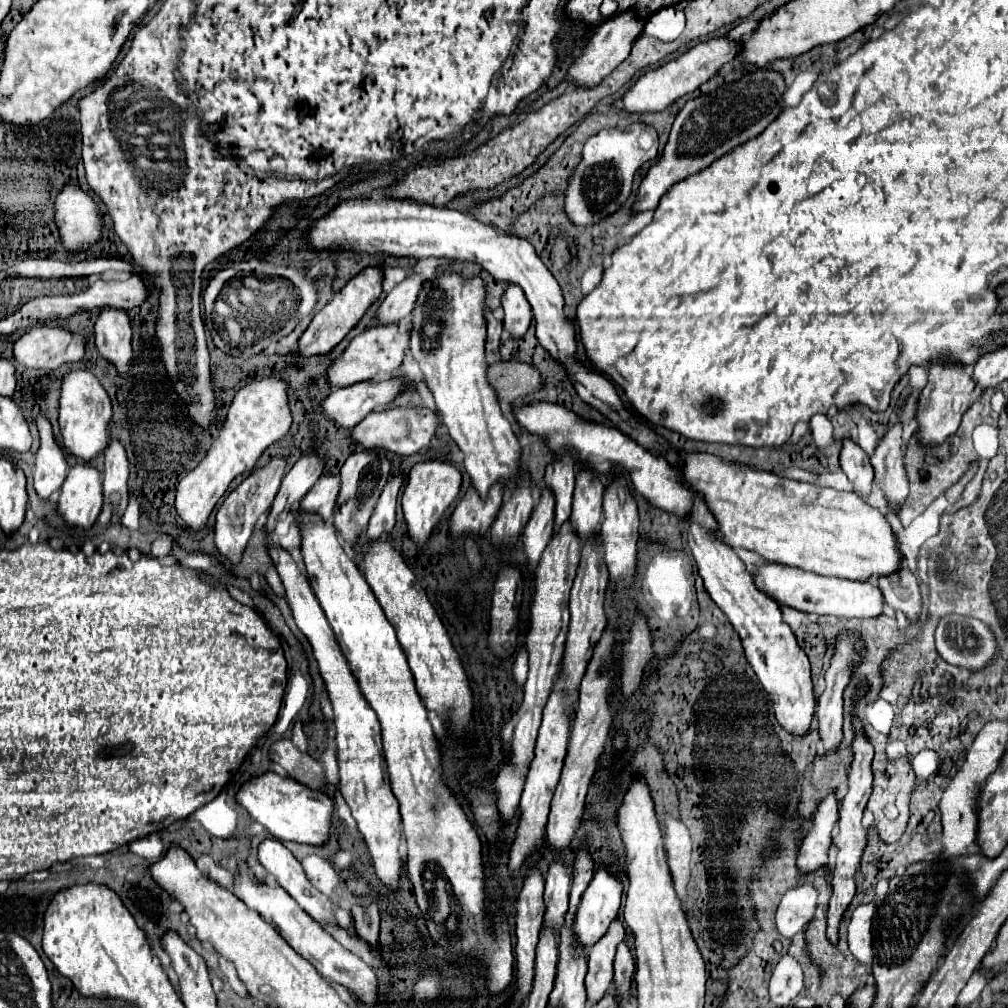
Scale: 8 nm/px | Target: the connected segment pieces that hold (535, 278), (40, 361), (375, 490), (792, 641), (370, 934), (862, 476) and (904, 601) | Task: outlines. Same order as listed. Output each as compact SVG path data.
M346 200L338 204L328 216L318 220L314 228L308 232L306 240L316 248L336 248L344 246L346 250L354 252L388 252L394 256L414 256L414 258L452 258L452 260L468 260L478 262L484 270L488 270L496 280L518 284L534 312L536 320L536 338L540 346L564 366L568 372L568 378L572 386L576 388L578 396L596 408L602 416L606 416L620 432L624 432L628 438L632 438L636 444L650 450L654 456L662 456L668 460L670 466L678 468L684 464L680 454L672 448L668 440L658 436L652 428L642 424L630 410L624 408L622 398L618 396L614 384L604 376L596 374L592 368L584 366L576 358L576 330L574 324L564 314L564 298L562 290L556 282L556 278L550 274L550 270L542 264L542 260L536 256L532 244L528 240L500 234L490 224L484 224L476 220L470 214L462 214L450 208L436 208L436 206L424 206L420 202L412 200Z
M46 326L32 328L14 344L14 356L22 366L46 370L82 360L84 350L86 338L82 334Z
M380 450L354 452L344 462L344 466L340 470L342 488L340 488L340 498L338 498L338 504L334 510L334 526L336 526L336 530L340 530L340 534L346 542L354 544L362 536L362 530L364 530L364 526L368 526L368 520L380 498L380 492L382 492L384 484L388 482L388 476L390 476L390 460Z
M698 494L694 496L692 518L684 518L684 526L686 526L686 542L698 564L704 588L740 634L746 658L754 668L758 680L762 682L764 690L768 692L778 724L792 736L806 736L816 712L810 662L804 650L798 646L794 632L782 620L778 604L754 584L754 578L746 570L746 564L734 554L734 550L728 544L724 544L716 536L718 524L702 496Z
M370 902L370 904L356 904L352 908L352 916L354 916L354 928L356 934L366 940L368 944L376 946L378 944L378 932L380 932L380 914L378 914L378 904Z
M850 438L842 440L840 466L846 472L848 480L854 484L856 492L862 498L868 498L870 488L872 488L872 480L874 480L874 470L872 470L868 454Z
M905 558L902 560L902 572L892 574L892 578L878 578L878 586L886 596L886 604L894 612L906 616L908 622L916 622L920 618L922 612L920 588Z

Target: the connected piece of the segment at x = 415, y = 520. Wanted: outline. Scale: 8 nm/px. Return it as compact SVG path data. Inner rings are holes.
M426 460L426 462L416 464L410 470L410 476L404 488L404 496L402 496L402 510L404 510L404 518L408 524L408 534L412 536L414 542L424 544L428 540L432 528L442 518L444 510L458 496L460 484L462 484L460 470L454 464L444 462L444 460Z

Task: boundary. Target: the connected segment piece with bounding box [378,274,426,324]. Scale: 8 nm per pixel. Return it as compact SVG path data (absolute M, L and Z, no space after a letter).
M410 274L396 284L378 310L378 324L392 324L410 316L424 284L426 278L420 278L420 274Z

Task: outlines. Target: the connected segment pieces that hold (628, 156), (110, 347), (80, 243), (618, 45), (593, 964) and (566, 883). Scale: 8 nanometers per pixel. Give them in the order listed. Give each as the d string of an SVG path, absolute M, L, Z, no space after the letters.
M634 124L630 130L606 128L596 136L588 138L582 150L582 160L568 178L568 188L564 192L564 212L574 226L594 226L602 218L614 214L632 192L634 172L648 160L658 156L658 134L652 126Z
M112 306L100 308L94 332L98 352L112 362L120 374L126 374L132 364L132 328L126 310Z
M76 182L64 184L56 196L54 222L64 248L72 254L88 250L102 238L98 204Z
M628 10L624 14L616 14L608 18L602 26L598 26L596 34L590 38L590 42L584 48L584 54L570 66L568 76L576 86L596 86L602 82L604 76L608 76L620 62L624 62L636 42L636 38L642 34L646 24L646 18L640 18L636 10Z
M616 918L610 924L604 938L600 938L600 942L596 942L588 948L588 974L586 974L588 1002L586 1002L586 1006L596 1004L602 998L602 994L606 994L606 990L610 988L612 976L614 976L612 962L614 962L616 946L624 940L624 936L626 936L626 928Z
M556 860L550 864L546 874L546 890L544 890L544 924L560 930L564 924L564 914L568 910L568 890L570 890L570 874L564 862Z

